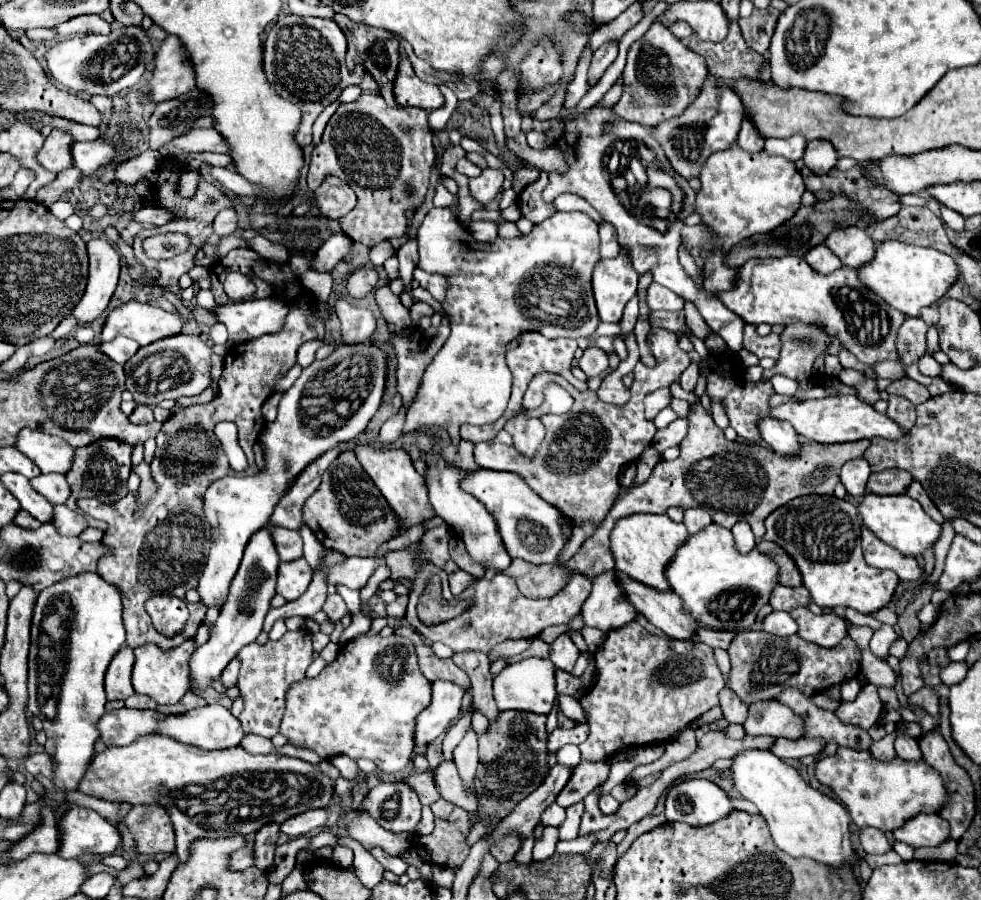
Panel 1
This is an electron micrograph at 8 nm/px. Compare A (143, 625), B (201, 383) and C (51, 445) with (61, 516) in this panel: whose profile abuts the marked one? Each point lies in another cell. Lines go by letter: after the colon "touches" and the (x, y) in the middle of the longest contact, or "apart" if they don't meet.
A: touches (83, 513)
B: apart
C: apart

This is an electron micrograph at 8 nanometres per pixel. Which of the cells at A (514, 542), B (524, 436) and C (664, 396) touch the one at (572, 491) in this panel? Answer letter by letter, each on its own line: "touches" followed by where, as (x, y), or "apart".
A: touches (532, 488)
B: touches (519, 450)
C: touches (644, 403)

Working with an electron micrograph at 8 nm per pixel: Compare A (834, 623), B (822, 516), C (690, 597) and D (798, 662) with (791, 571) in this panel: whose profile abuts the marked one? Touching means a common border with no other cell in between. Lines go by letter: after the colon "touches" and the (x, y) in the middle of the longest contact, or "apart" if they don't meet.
A: apart
B: touches (793, 561)
C: touches (777, 567)
D: apart

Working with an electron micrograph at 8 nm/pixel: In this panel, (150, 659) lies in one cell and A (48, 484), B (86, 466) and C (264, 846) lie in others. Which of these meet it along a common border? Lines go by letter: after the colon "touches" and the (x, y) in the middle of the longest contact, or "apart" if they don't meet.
A: apart
B: apart
C: apart

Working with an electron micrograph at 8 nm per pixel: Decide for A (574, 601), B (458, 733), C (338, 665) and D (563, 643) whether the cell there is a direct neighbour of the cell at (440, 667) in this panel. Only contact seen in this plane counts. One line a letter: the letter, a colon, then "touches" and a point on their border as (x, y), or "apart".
A: touches (417, 632)
B: apart
C: touches (416, 655)
D: apart

